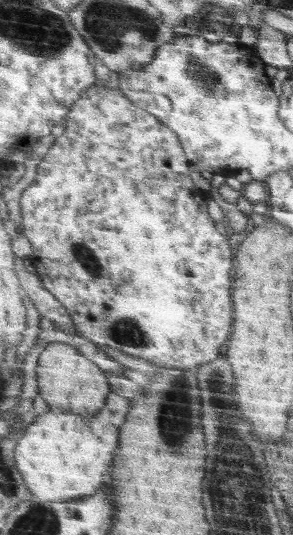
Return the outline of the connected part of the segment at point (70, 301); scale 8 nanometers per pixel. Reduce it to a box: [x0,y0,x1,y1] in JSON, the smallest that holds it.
[21,84,237,370]

